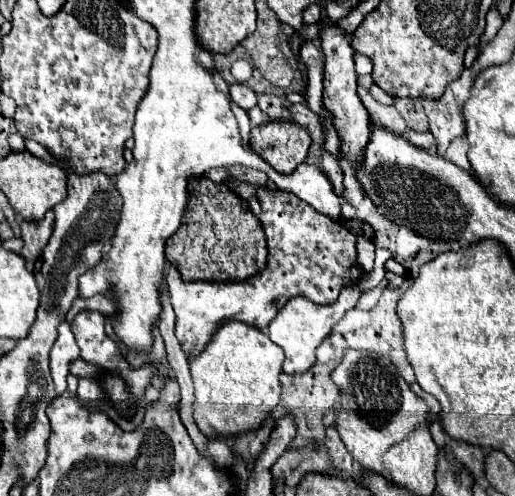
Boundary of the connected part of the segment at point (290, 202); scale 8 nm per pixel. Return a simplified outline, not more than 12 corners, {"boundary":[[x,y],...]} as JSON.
{"boundary":[[228,181],[266,229],[246,281],[168,267],[188,357],[228,319],[264,329],[292,297],[336,301],[364,275],[356,235],[288,191]]}

